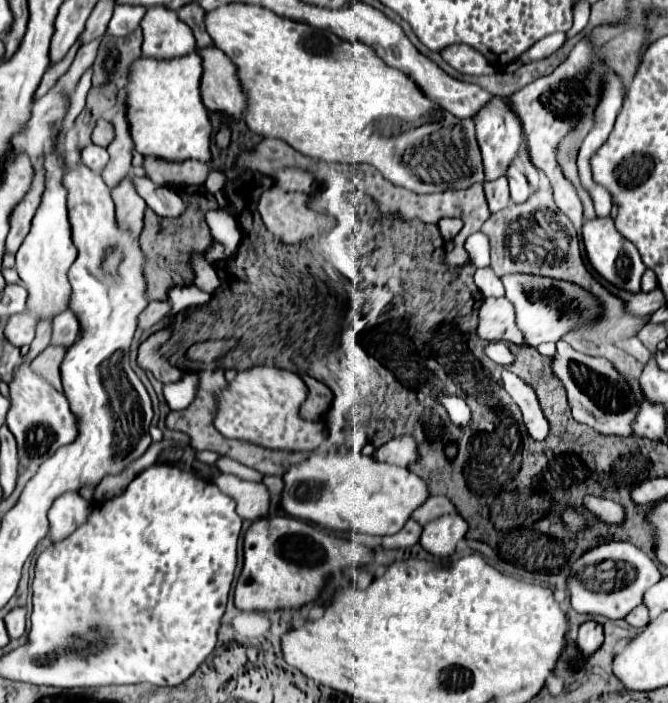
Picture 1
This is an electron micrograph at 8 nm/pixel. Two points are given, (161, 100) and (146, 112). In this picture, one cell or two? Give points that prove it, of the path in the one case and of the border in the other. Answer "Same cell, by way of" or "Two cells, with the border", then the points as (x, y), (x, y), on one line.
Same cell, by way of (152, 103)

